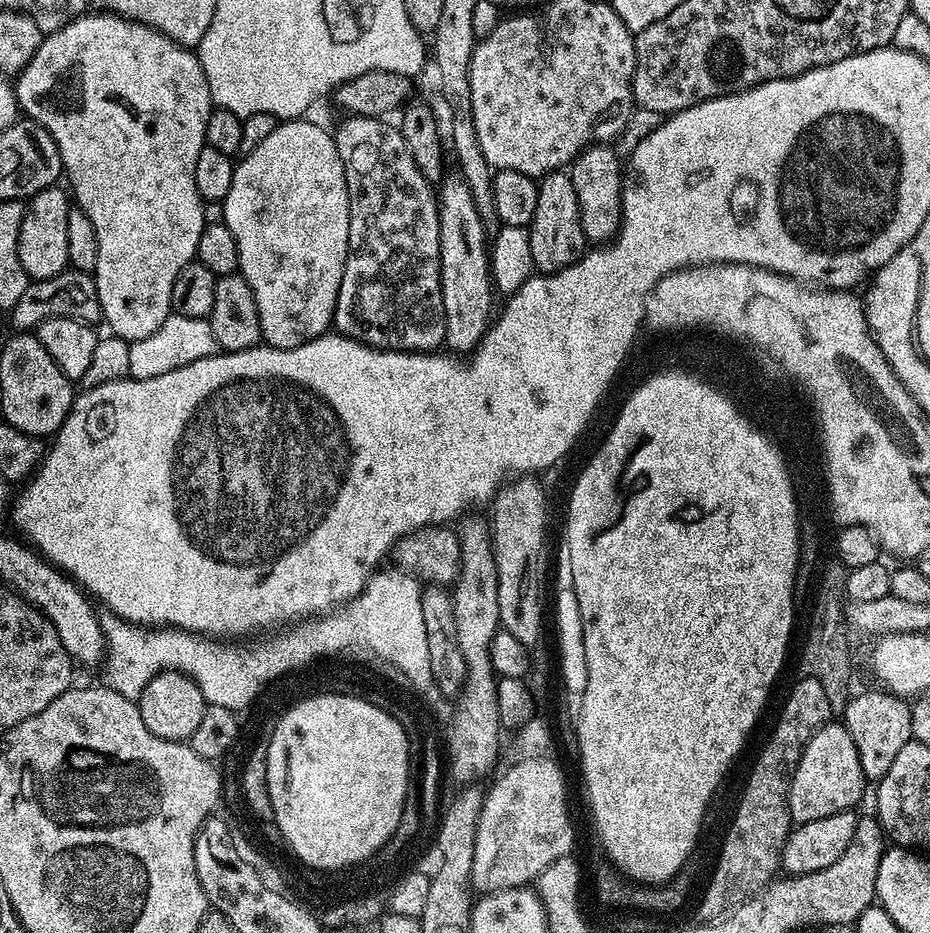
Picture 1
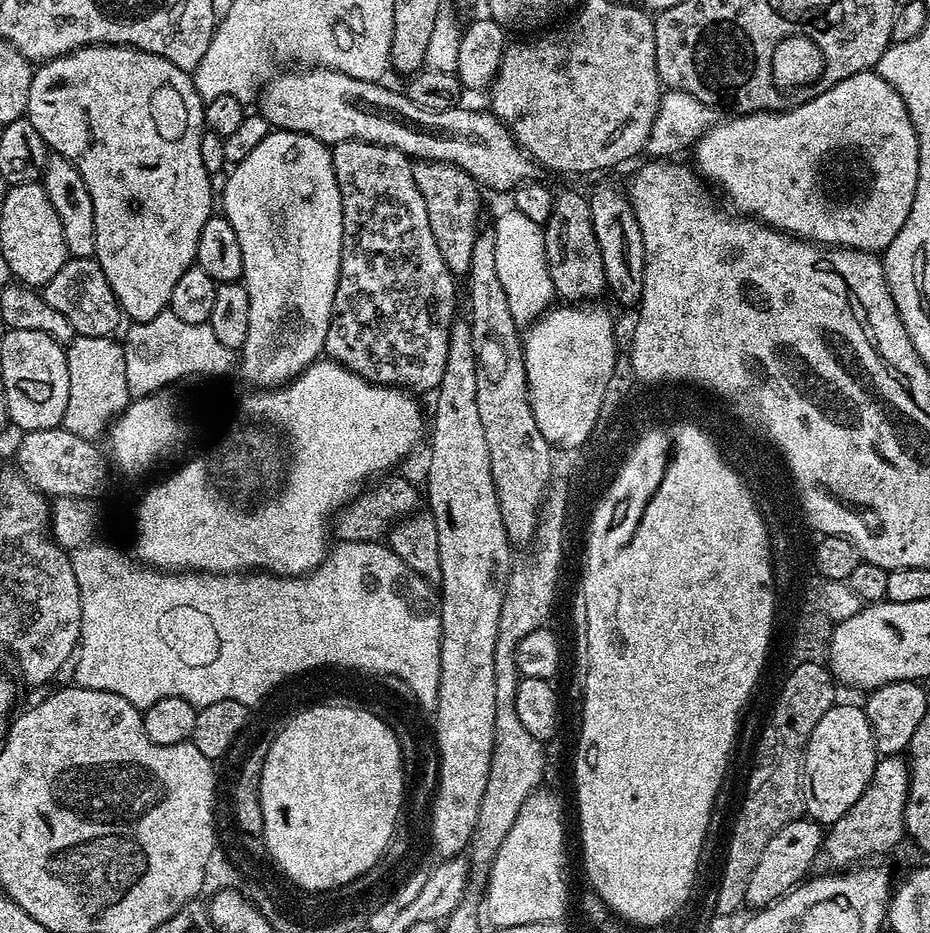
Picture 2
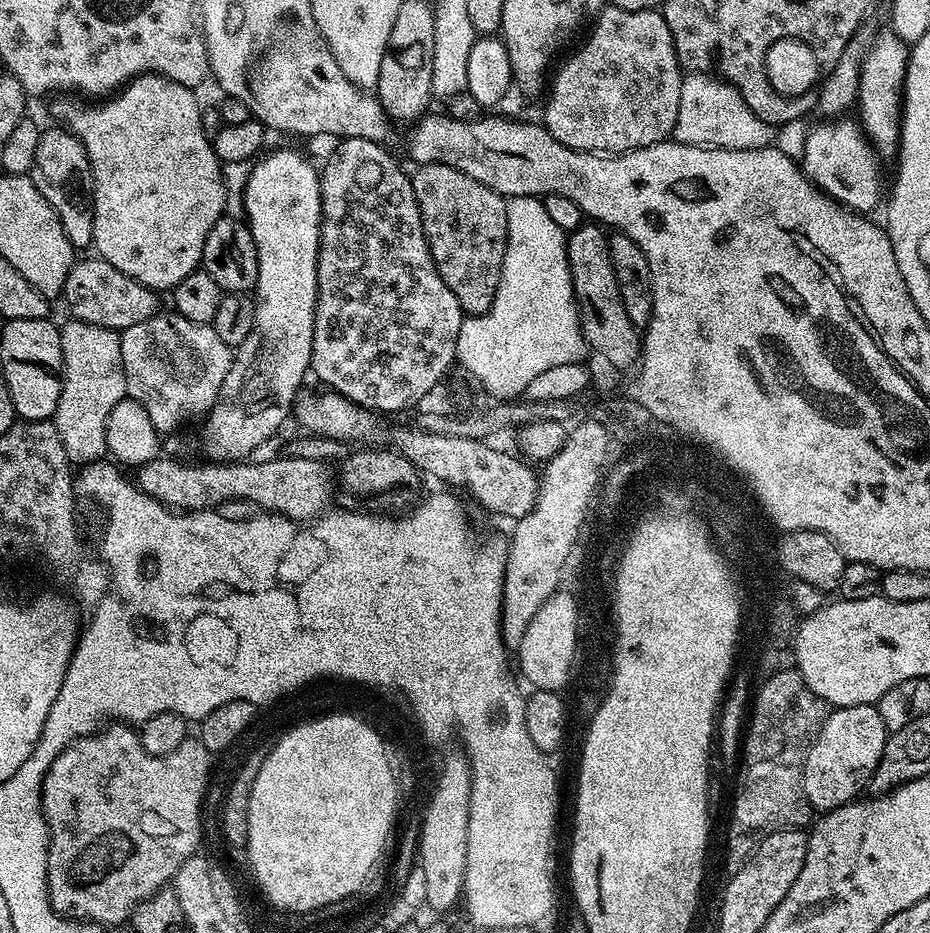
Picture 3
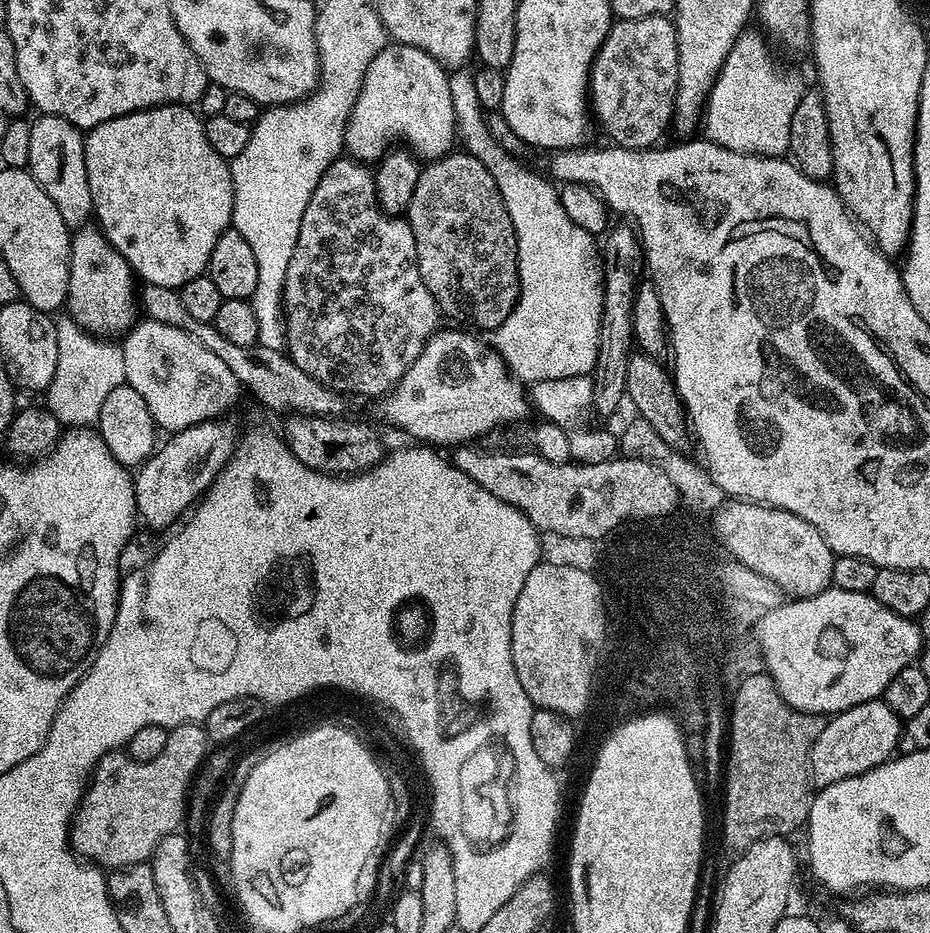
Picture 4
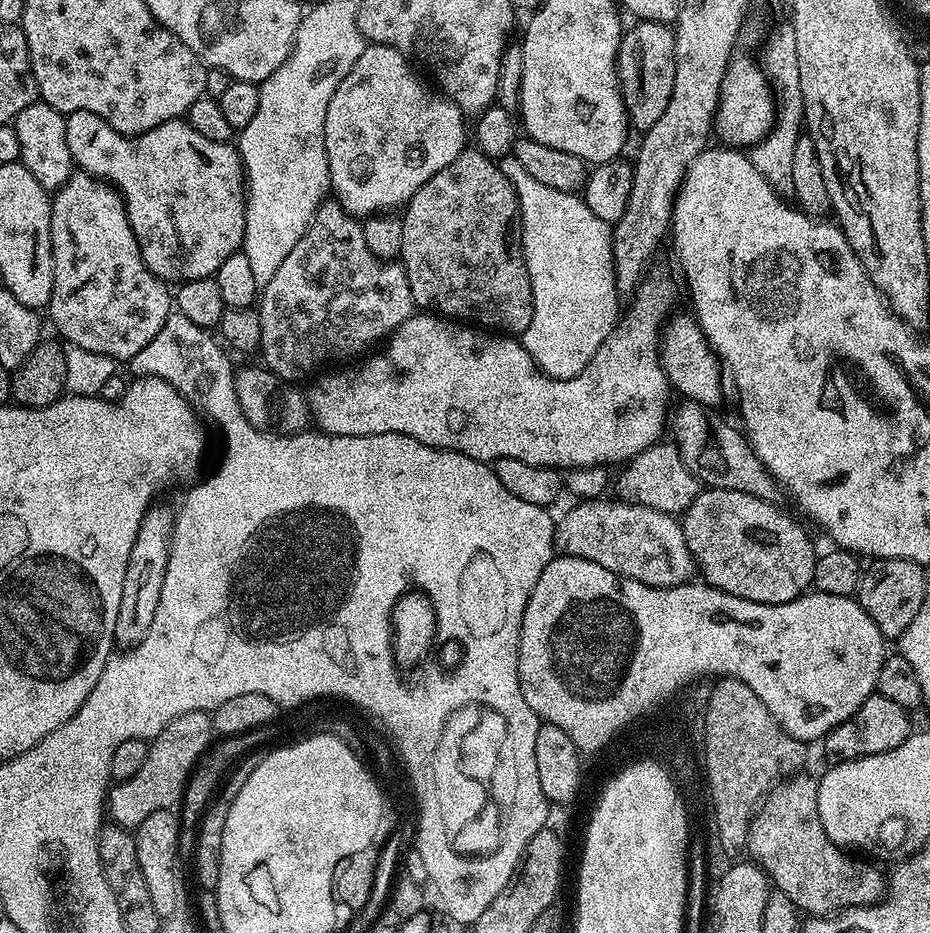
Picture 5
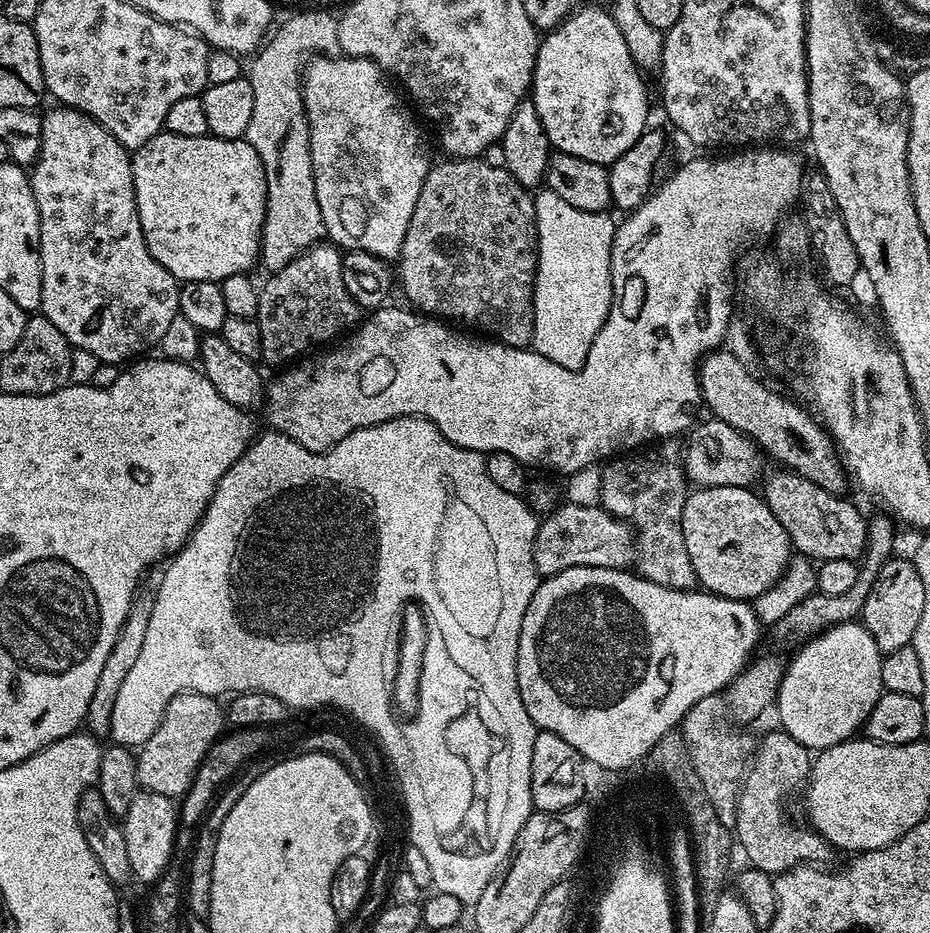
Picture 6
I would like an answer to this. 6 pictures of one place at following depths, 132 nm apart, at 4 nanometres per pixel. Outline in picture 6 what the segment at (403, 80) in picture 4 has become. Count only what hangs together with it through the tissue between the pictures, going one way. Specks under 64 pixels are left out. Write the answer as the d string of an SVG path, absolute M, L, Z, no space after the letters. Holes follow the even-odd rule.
M316 54L302 69L314 190L327 239L341 249L362 250L389 262L400 255L406 226L410 226L418 194L422 194L422 182L426 182L426 174L434 163L428 140L420 129L421 121L412 117L411 110L400 101L401 93L396 93L391 83L384 69L374 61L357 56Z

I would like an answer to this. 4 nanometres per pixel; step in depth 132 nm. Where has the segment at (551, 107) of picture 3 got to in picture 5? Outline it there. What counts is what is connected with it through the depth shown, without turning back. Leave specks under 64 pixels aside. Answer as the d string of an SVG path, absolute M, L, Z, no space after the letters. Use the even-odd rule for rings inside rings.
M641 20L623 33L616 55L616 77L620 80L620 93L628 111L628 122L637 133L643 134L662 118L670 90L674 90L676 69L676 34L667 24Z

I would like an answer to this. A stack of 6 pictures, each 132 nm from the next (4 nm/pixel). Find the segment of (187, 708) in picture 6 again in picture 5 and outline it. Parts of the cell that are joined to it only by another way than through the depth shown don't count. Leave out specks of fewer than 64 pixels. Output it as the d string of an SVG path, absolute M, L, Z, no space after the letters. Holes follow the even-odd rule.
M191 712L174 718L174 722L167 724L149 743L142 770L138 770L138 774L128 780L113 783L109 787L106 812L111 823L135 830L145 818L150 818L150 814L163 808L175 809L183 797L184 785L192 775L192 769L208 751L213 740L212 718L209 713Z

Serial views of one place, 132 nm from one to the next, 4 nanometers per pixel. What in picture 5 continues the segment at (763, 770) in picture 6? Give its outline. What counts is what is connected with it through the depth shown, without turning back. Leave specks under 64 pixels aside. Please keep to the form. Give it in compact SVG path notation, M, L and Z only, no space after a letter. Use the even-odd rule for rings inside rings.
M804 775L787 777L759 805L748 831L747 855L752 855L749 857L764 869L775 891L786 894L809 917L830 916L844 908L861 908L883 901L885 873L867 864L872 863L867 859L851 860L848 857L851 855L829 838L818 814L817 777Z

